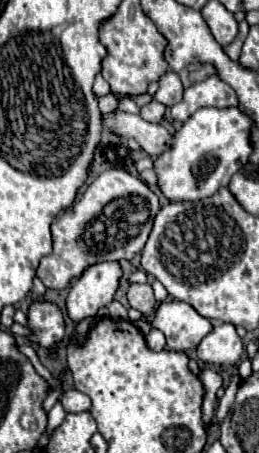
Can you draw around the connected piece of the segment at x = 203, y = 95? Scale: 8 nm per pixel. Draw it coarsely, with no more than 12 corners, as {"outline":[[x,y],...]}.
{"outline":[[218,76],[190,86],[170,108],[186,122],[206,106],[232,108],[238,98]]}

